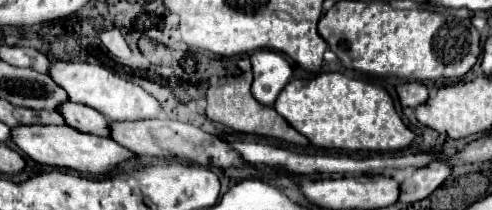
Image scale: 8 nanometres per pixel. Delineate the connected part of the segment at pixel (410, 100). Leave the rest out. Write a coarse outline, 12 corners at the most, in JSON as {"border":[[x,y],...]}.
{"border":[[418,81],[396,87],[402,107],[418,107],[428,87]]}

